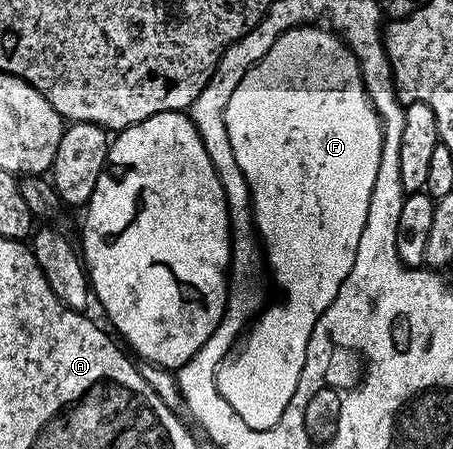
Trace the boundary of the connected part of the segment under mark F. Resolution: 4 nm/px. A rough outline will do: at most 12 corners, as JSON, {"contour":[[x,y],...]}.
{"contour":[[292,27],[224,111],[285,296],[217,368],[281,422],[355,265],[387,121],[360,57]]}

